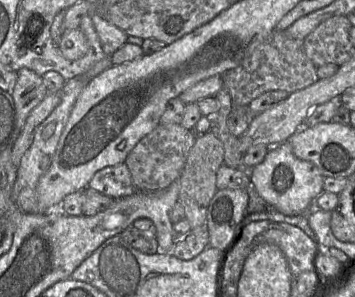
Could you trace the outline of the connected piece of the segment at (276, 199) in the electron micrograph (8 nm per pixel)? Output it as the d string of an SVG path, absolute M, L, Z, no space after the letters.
M288 141L272 146L264 160L248 169L251 186L272 208L284 215L296 216L306 214L307 208L324 191L324 176L309 161L297 158Z

